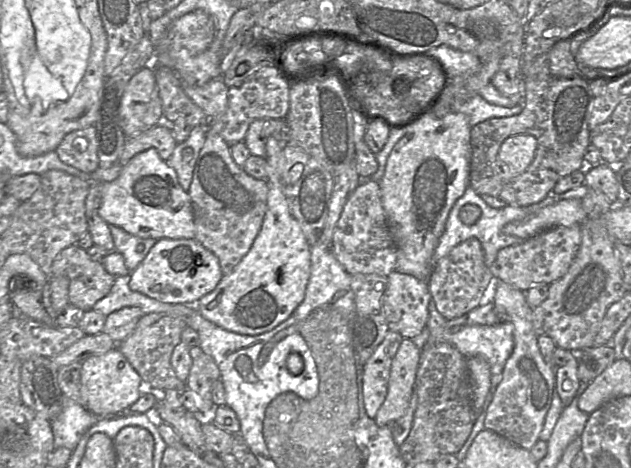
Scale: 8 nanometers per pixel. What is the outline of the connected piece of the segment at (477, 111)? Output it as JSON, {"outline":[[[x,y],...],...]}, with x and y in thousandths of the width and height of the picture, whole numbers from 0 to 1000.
{"outline":[[[753,201],[739,216],[723,216],[716,222],[716,239],[731,239],[743,250],[750,271],[777,252],[808,250],[826,241],[827,226],[799,229],[773,220],[761,201]]]}

